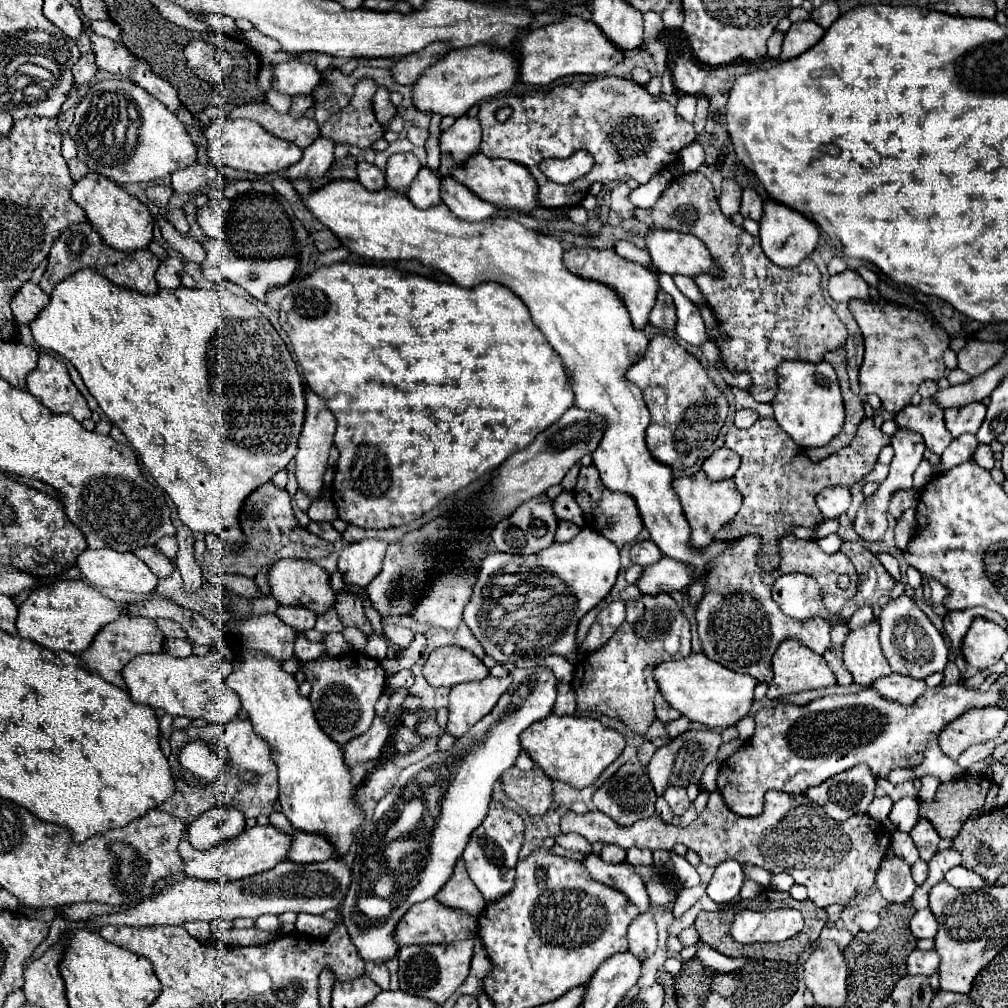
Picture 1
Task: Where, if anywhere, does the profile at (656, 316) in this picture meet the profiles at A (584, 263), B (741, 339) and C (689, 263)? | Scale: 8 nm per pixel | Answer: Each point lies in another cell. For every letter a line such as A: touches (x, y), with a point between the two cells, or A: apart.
A: touches (652, 305)
B: apart
C: apart

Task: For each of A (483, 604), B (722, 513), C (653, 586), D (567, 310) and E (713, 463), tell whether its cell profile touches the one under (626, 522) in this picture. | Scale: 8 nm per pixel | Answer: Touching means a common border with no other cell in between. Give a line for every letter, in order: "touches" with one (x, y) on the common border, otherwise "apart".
A: touches (603, 535)
B: apart
C: apart
D: touches (620, 492)
E: apart

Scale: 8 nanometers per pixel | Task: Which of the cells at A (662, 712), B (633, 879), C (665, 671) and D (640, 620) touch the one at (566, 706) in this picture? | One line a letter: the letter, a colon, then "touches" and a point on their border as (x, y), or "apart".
A: apart
B: apart
C: apart
D: touches (576, 697)

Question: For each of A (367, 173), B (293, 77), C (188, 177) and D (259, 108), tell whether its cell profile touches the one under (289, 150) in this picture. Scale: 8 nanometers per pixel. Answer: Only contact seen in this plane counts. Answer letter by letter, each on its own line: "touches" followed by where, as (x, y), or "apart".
A: apart
B: apart
C: touches (214, 167)
D: touches (267, 130)

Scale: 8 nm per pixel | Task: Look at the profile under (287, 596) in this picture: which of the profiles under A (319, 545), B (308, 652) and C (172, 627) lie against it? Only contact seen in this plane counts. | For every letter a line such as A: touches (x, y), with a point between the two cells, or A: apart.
A: touches (282, 559)
B: apart
C: apart

